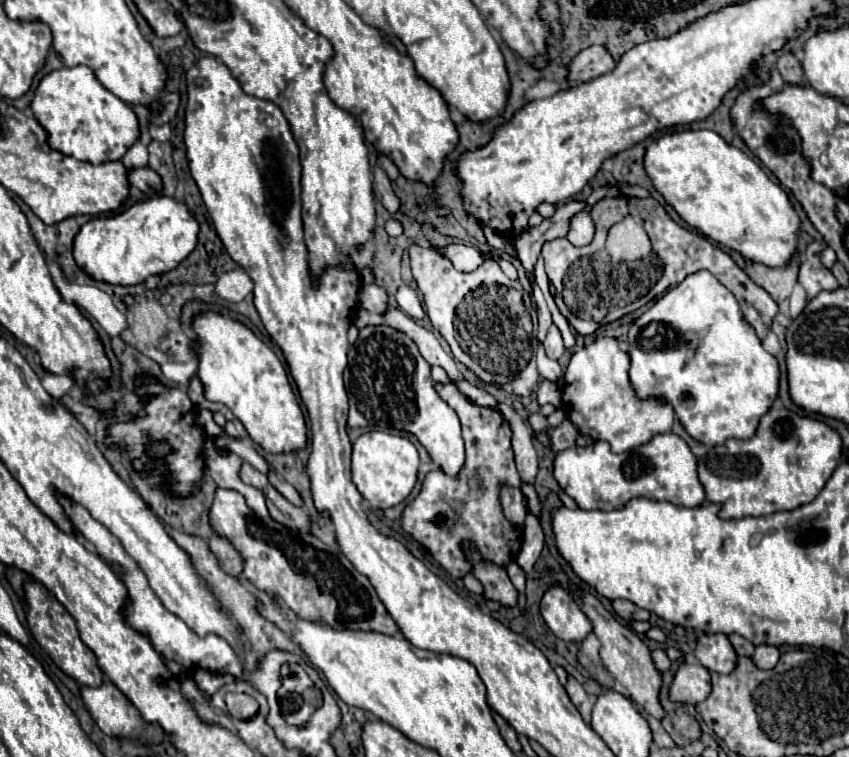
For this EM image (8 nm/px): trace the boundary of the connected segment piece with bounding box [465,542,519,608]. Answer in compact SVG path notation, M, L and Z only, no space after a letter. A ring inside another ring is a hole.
M465 542L465 552L467 552L467 558L473 562L473 574L475 574L475 578L485 588L485 598L497 600L497 602L501 602L507 608L517 606L517 596L519 594L517 594L515 586L511 584L505 568L493 566L493 564L481 560L481 556L477 554L477 550L471 544L467 544L467 542Z

